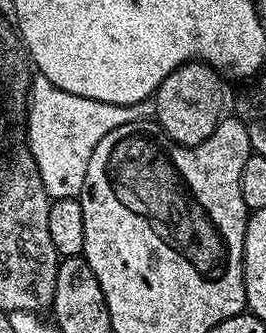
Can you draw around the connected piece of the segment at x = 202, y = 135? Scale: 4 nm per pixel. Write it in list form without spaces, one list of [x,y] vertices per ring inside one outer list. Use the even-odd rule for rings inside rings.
[[[185,62],[175,68],[175,72],[171,72],[163,84],[159,84],[153,98],[155,121],[161,127],[161,132],[181,146],[203,144],[203,140],[215,132],[223,117],[221,105],[225,102],[225,94],[221,91],[221,85],[221,75],[203,62]]]

